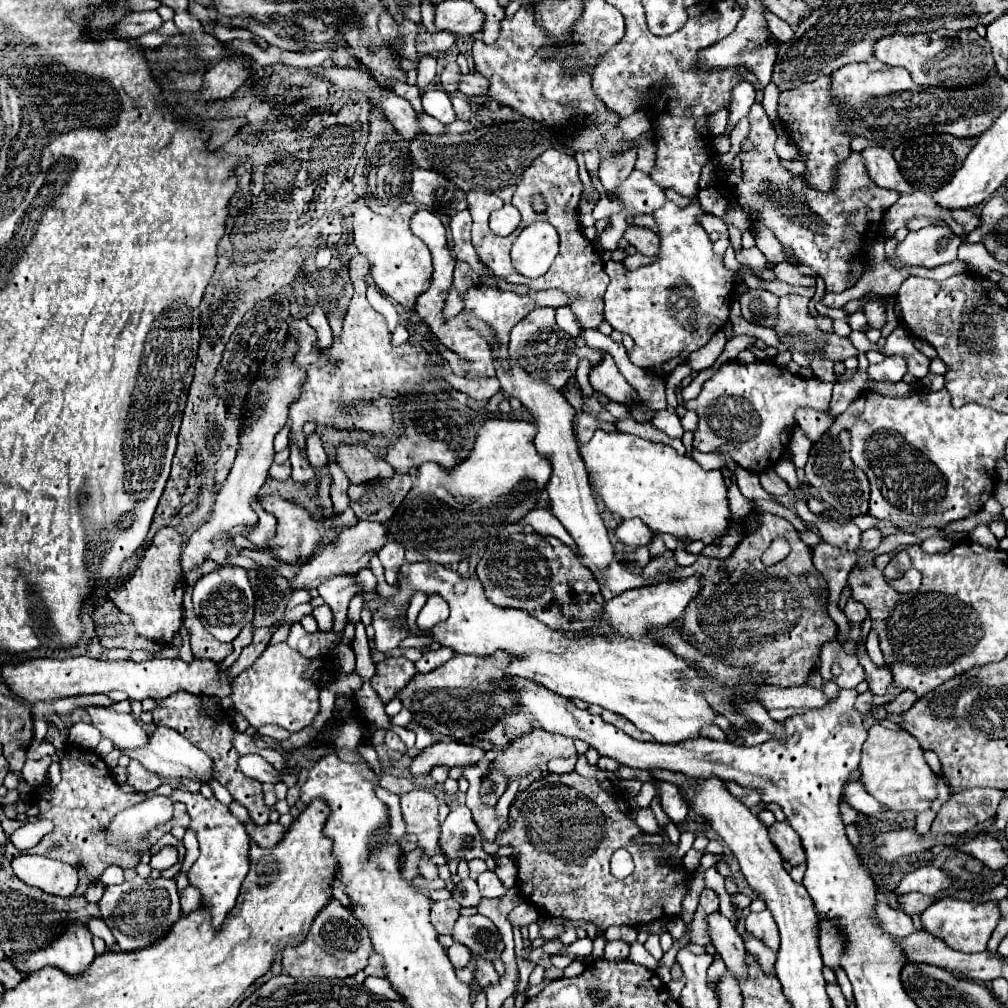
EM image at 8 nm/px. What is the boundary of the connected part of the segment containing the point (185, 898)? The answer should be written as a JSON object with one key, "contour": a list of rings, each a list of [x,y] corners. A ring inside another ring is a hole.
{"contour":[[[188,886],[180,892],[180,904],[182,904],[182,912],[188,914],[196,908],[200,908],[202,898],[200,898],[200,890],[196,890],[196,886]]]}

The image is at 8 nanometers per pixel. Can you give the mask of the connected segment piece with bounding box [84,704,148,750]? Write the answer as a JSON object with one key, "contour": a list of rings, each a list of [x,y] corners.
{"contour":[[[94,704],[84,706],[84,710],[90,716],[92,724],[100,730],[100,734],[104,738],[110,738],[114,746],[118,746],[120,750],[124,748],[132,750],[136,746],[144,746],[148,734],[130,714],[118,714],[114,710]]]}

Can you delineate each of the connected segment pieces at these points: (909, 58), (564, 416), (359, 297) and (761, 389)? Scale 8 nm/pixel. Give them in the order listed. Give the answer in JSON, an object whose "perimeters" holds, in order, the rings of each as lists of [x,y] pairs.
{"perimeters":[[[[938,28],[924,34],[890,34],[874,44],[874,56],[888,66],[902,66],[910,72],[918,84],[966,88],[982,82],[988,76],[986,68],[994,68],[990,46],[986,38],[980,38],[976,30],[952,32]]],[[[496,360],[496,370],[498,370],[500,386],[506,390],[506,394],[518,398],[534,416],[534,422],[538,426],[538,434],[534,440],[536,450],[542,456],[548,456],[552,462],[552,478],[546,486],[546,492],[552,504],[552,514],[562,522],[562,526],[576,540],[580,554],[592,560],[598,568],[606,568],[608,562],[614,558],[614,546],[600,518],[598,506],[592,496],[592,488],[588,484],[586,468],[574,440],[574,430],[572,430],[572,418],[576,414],[574,408],[568,404],[568,400],[560,392],[552,390],[552,386],[544,386],[544,382],[536,382],[530,374],[524,374],[520,366],[510,366],[510,370],[506,372],[500,366],[500,360]]],[[[356,255],[349,264],[349,276],[354,287],[352,302],[344,318],[344,332],[334,340],[334,346],[326,352],[316,348],[316,330],[306,320],[292,320],[290,332],[300,338],[300,350],[296,364],[308,370],[308,380],[302,388],[298,402],[290,406],[292,432],[290,441],[299,448],[301,429],[306,422],[326,424],[346,430],[366,430],[374,434],[392,434],[396,430],[392,420],[392,398],[404,390],[416,390],[428,384],[430,370],[434,368],[430,356],[412,344],[392,346],[390,332],[384,316],[380,316],[366,298],[366,275],[370,263],[366,256]]],[[[724,362],[716,374],[704,382],[702,392],[684,404],[698,414],[694,448],[700,452],[718,450],[728,454],[742,468],[762,474],[774,468],[786,452],[796,424],[796,410],[809,407],[826,412],[832,398],[832,386],[832,382],[822,382],[815,377],[802,378],[784,366],[768,362]]]]}

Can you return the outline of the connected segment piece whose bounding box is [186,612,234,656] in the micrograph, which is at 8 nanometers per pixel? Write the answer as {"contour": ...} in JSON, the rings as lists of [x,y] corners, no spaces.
{"contour":[[[188,612],[188,630],[190,630],[190,648],[192,654],[232,654],[232,644],[224,644],[218,642],[216,638],[212,638],[212,634],[208,634],[208,630],[204,630],[204,626],[200,624],[200,620]]]}

